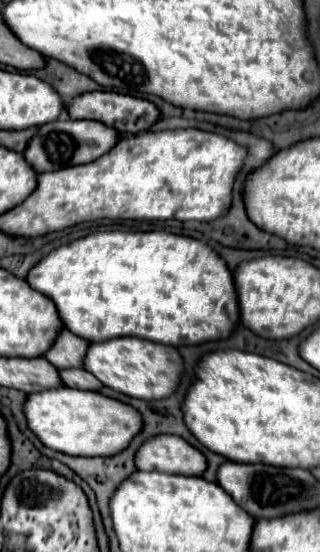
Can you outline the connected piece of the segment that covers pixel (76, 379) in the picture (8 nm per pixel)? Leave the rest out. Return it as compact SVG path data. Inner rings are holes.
M65 368L65 370L59 370L59 378L65 386L69 388L79 388L79 390L99 390L101 384L99 380L85 372L83 368Z

